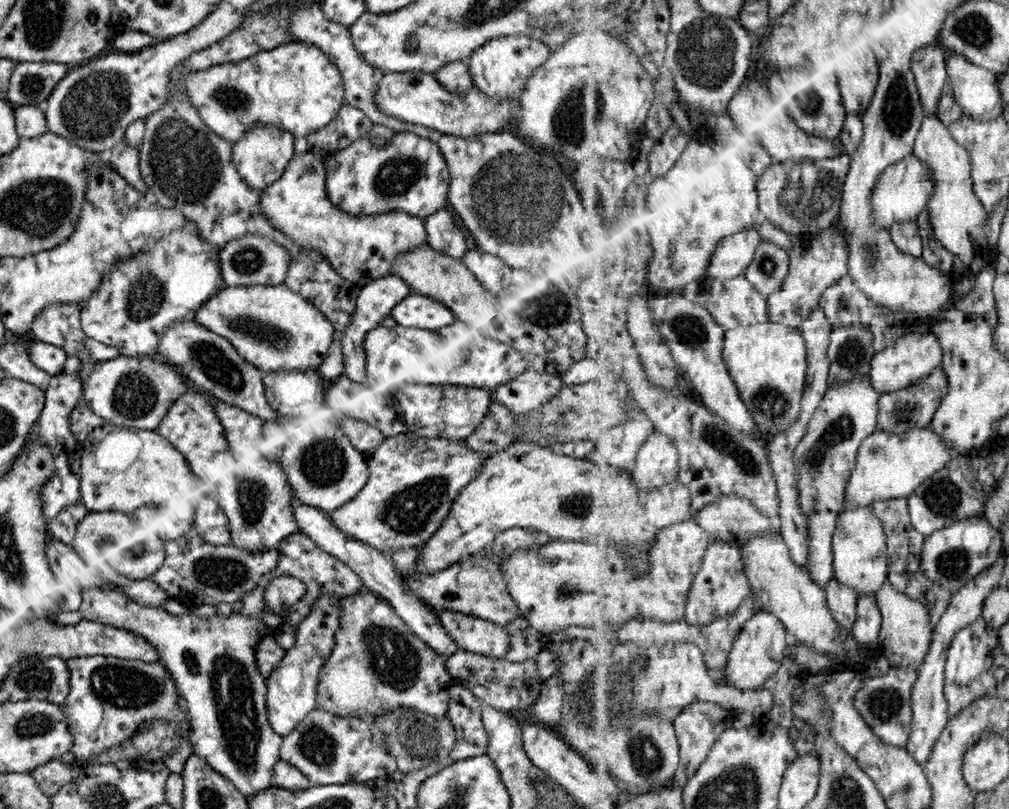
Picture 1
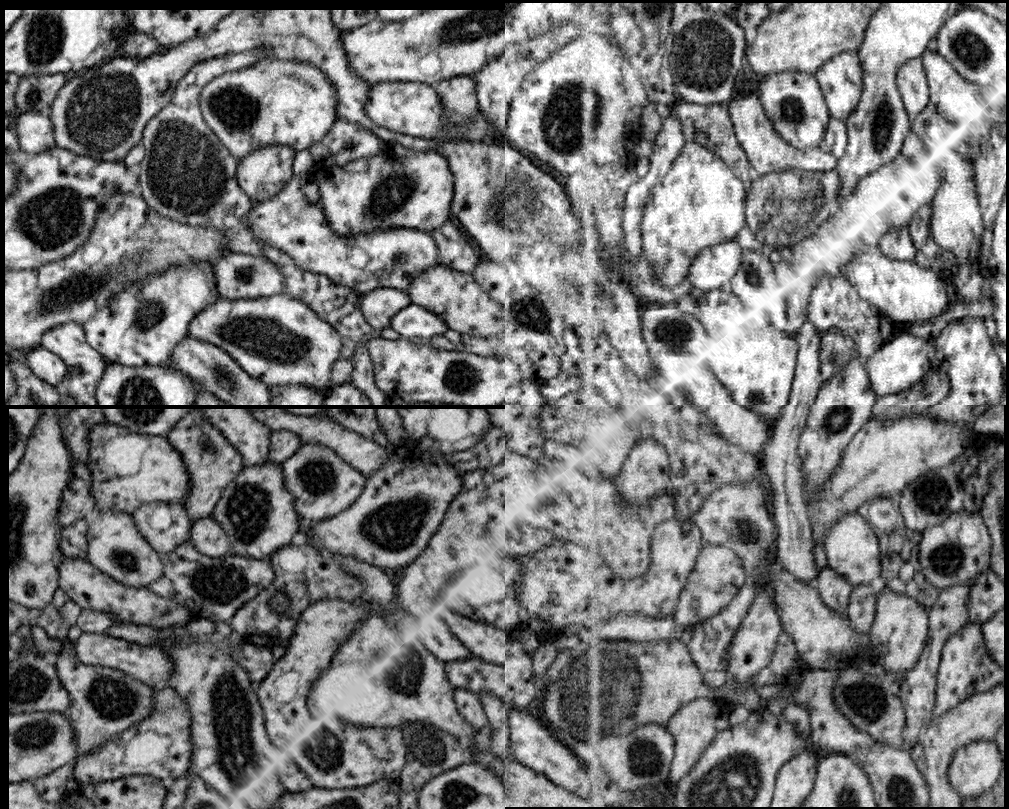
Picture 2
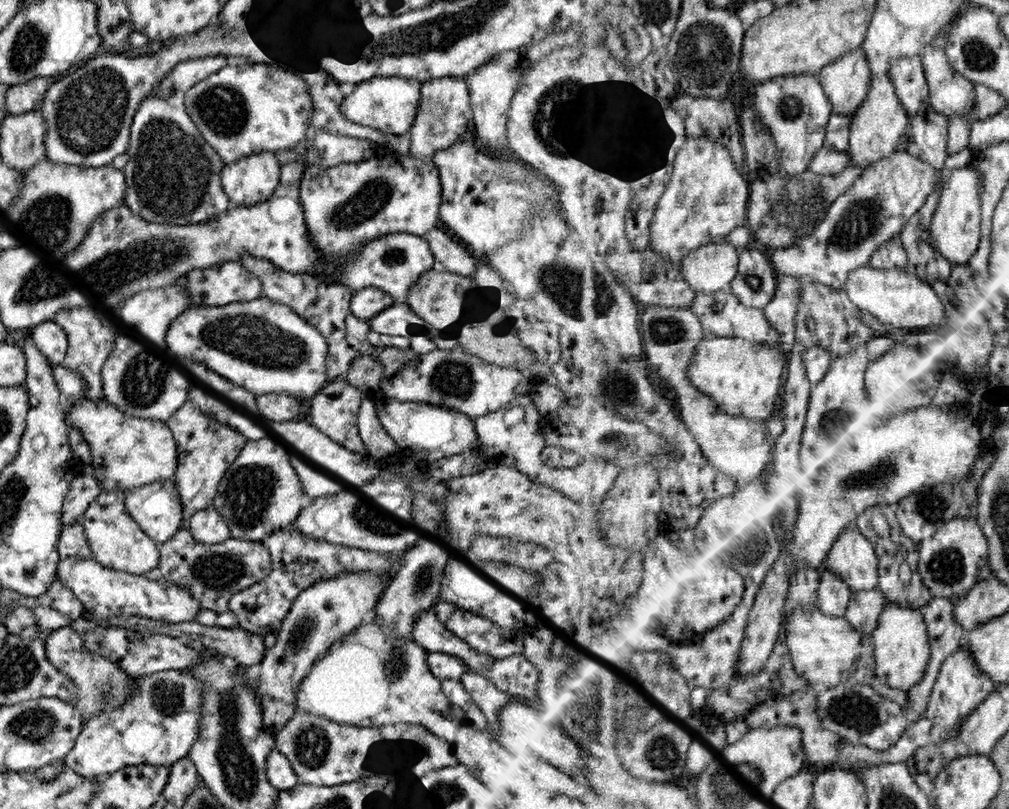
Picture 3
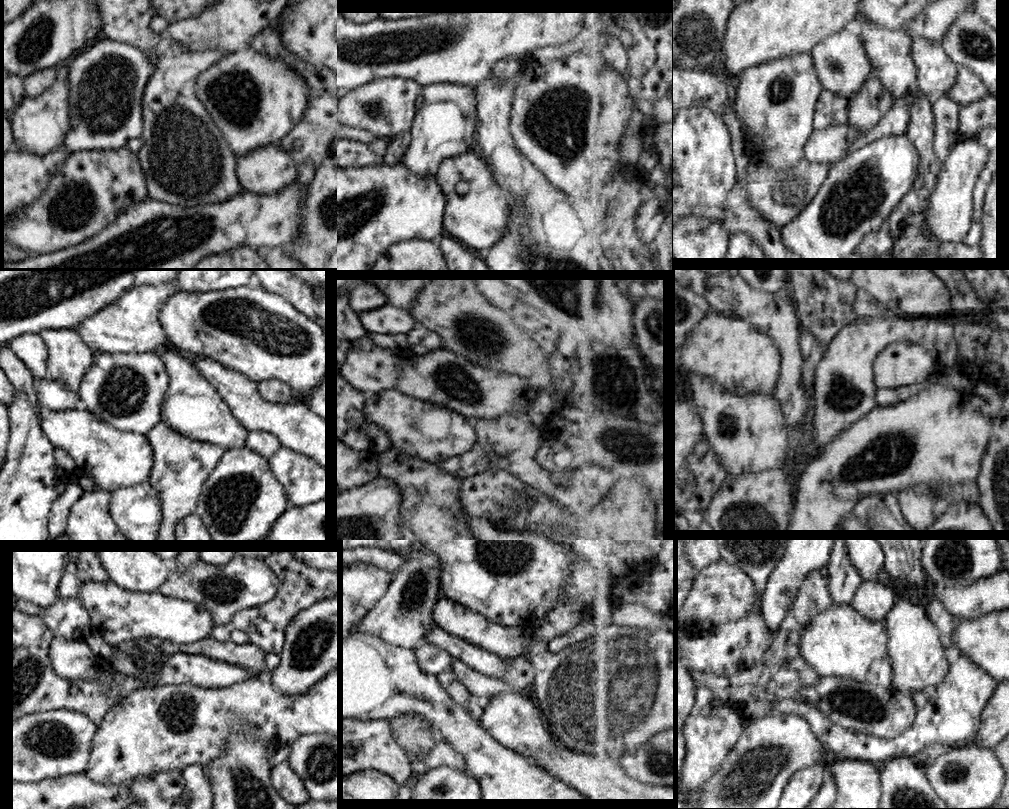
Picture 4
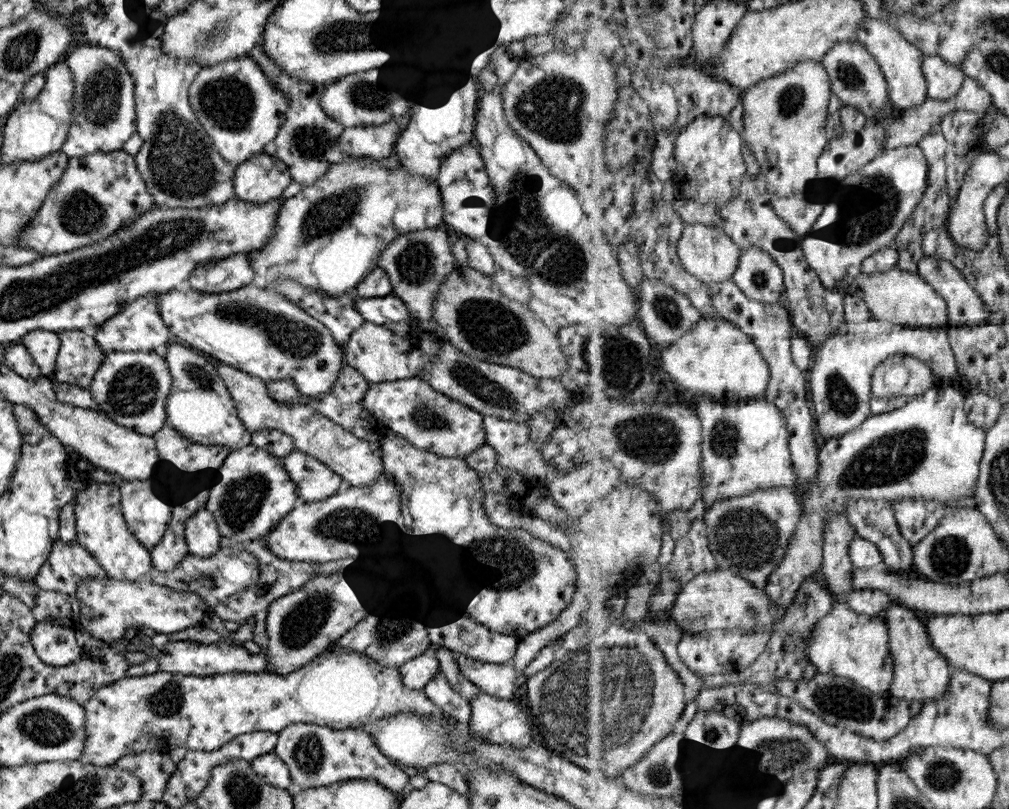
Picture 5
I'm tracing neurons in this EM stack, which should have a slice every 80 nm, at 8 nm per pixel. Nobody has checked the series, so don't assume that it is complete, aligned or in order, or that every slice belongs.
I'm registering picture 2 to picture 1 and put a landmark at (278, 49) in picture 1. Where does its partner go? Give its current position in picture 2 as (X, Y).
(284, 58)

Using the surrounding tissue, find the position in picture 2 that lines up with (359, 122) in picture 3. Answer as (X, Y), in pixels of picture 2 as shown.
(368, 124)

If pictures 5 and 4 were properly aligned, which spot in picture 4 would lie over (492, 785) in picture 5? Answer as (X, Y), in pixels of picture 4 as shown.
(498, 775)

